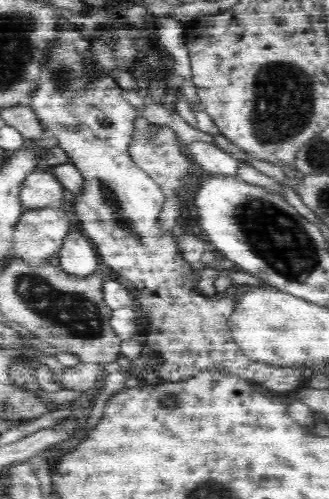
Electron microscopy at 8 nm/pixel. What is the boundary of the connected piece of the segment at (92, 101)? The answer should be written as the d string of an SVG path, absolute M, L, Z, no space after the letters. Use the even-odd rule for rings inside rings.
M63 29L60 32L60 47L53 51L49 62L43 67L42 72L42 79L40 87L35 91L34 97L30 101L28 101L28 105L30 108L34 108L36 112L38 112L38 116L40 116L40 120L43 121L44 128L47 129L48 132L51 131L53 137L56 137L59 141L58 147L62 148L64 151L67 151L72 158L71 163L74 164L80 173L84 176L85 179L85 188L81 194L77 194L73 196L73 200L75 202L75 213L79 217L79 222L81 223L81 231L83 231L94 243L95 249L97 254L102 257L102 261L104 261L104 265L113 269L118 276L127 279L138 289L138 298L135 301L135 305L137 306L140 316L146 318L146 326L145 326L145 335L142 337L147 348L147 351L157 351L160 353L160 357L162 357L162 363L156 367L156 373L159 379L168 382L174 381L184 381L184 379L188 379L190 375L194 375L194 373L198 373L200 370L210 369L212 371L222 371L224 374L237 374L240 377L248 377L248 381L258 381L259 385L264 385L266 389L273 393L292 393L292 391L296 391L296 389L300 389L302 387L306 387L308 385L308 375L302 373L300 369L296 369L297 366L273 366L273 365L256 365L256 363L260 363L260 361L252 361L249 357L246 357L240 349L238 349L238 344L235 341L232 341L232 336L230 335L230 328L229 328L229 317L232 315L232 312L235 310L234 307L240 303L240 297L238 295L234 295L234 293L230 293L230 291L239 291L237 289L230 289L226 291L226 297L220 297L218 292L214 295L204 295L198 290L198 274L196 271L199 264L190 263L186 261L183 256L181 255L180 251L178 250L178 245L176 243L176 238L174 238L174 233L172 232L172 227L165 227L163 225L163 221L161 221L161 217L163 216L163 209L166 205L167 199L165 198L165 193L163 189L152 179L152 176L149 173L146 173L134 160L131 156L131 143L134 139L135 133L138 132L136 128L134 128L134 120L140 117L136 111L136 108L130 105L130 101L126 101L126 97L124 97L124 93L122 92L123 89L118 85L116 80L112 80L112 78L104 78L99 82L95 83L95 86L90 86L84 78L82 78L82 59L84 59L84 50L89 47L89 41L87 41L88 37L83 38L76 30L66 30ZM60 123L77 123L79 125L79 130L77 132L70 132L70 130L64 130L64 128L60 128Z

